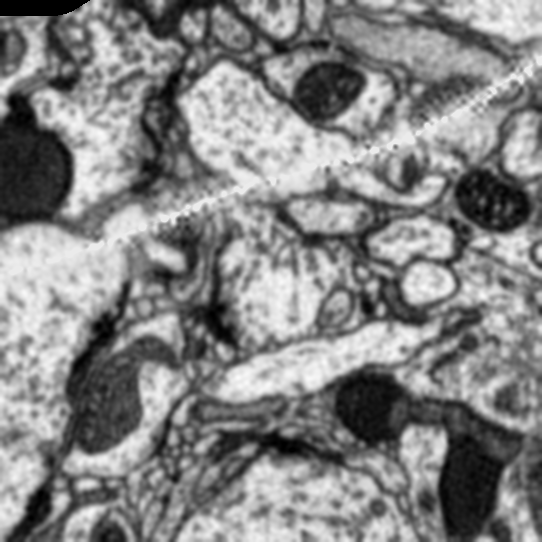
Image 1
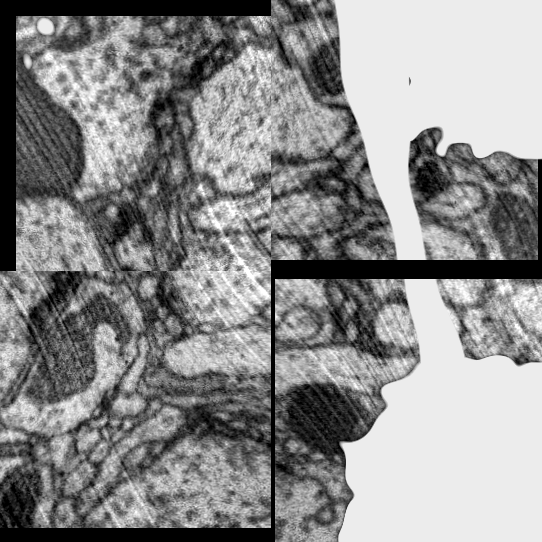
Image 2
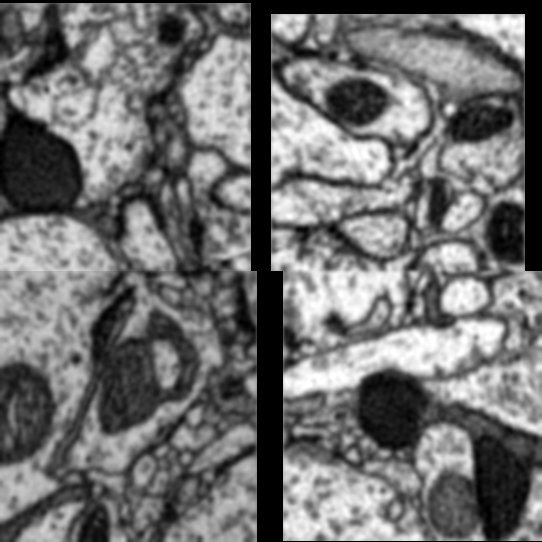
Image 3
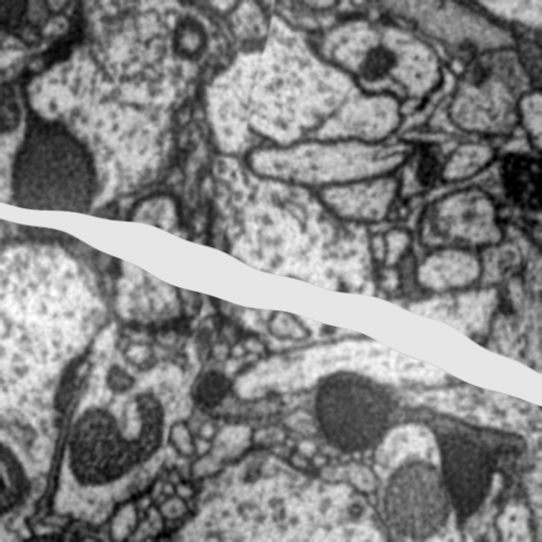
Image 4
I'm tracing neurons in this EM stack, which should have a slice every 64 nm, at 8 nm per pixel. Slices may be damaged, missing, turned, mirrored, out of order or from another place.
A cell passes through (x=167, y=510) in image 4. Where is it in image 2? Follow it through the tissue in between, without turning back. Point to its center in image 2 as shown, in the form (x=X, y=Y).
(x=135, y=458)

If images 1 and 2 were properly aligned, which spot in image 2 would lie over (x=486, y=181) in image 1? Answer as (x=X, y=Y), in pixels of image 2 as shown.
(x=515, y=202)

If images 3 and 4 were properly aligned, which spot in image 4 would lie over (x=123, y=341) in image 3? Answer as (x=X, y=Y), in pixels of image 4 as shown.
(x=81, y=407)

